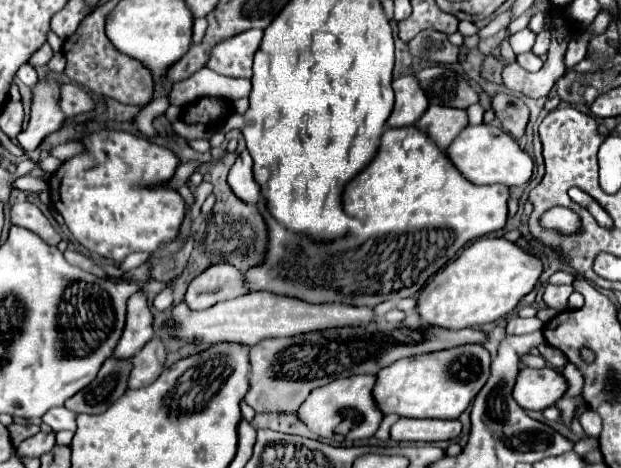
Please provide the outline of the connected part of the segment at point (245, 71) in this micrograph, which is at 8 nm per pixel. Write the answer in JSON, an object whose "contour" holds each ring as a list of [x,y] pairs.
{"contour":[[[249,30],[237,36],[225,38],[213,46],[207,68],[229,78],[251,78],[253,56],[261,44],[263,30]]]}

